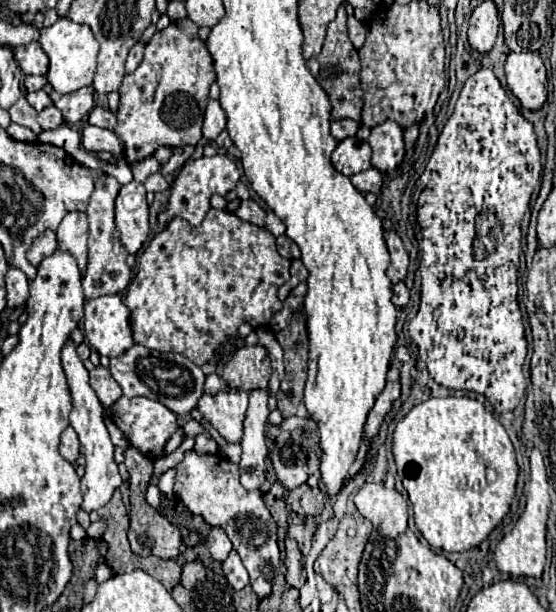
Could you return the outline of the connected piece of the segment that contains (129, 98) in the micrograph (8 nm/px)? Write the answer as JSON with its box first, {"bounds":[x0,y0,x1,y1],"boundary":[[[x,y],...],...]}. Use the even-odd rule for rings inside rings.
{"bounds":[115,17,217,163],"boundary":[[[189,17],[171,21],[163,31],[157,31],[151,37],[141,65],[125,75],[119,89],[121,103],[115,135],[125,141],[127,163],[153,155],[159,145],[183,147],[199,143],[209,87],[217,75],[213,57],[209,55],[205,41],[199,39],[197,29],[199,27]]]}

